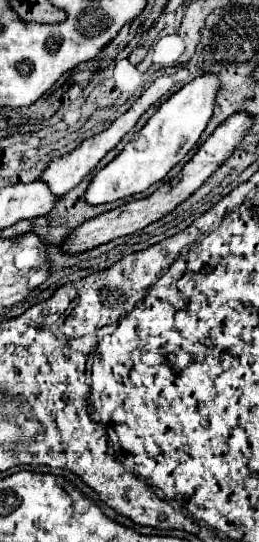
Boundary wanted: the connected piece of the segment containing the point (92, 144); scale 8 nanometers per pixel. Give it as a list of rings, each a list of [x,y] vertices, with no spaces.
[[[159,76],[159,78],[155,78],[155,82],[137,98],[137,102],[135,102],[123,116],[119,116],[119,118],[117,118],[107,130],[103,130],[101,134],[97,134],[97,136],[93,136],[93,138],[87,138],[81,146],[77,146],[77,148],[71,150],[69,154],[59,156],[59,158],[53,158],[53,160],[49,162],[49,166],[43,170],[43,174],[39,176],[39,180],[45,182],[45,184],[49,186],[49,190],[51,190],[55,196],[63,196],[65,192],[73,190],[89,172],[95,170],[95,166],[101,162],[101,158],[103,158],[109,150],[113,150],[113,148],[119,144],[119,140],[137,124],[137,120],[145,114],[145,110],[147,110],[149,106],[153,106],[157,100],[161,100],[163,94],[169,92],[171,86],[173,86],[173,78],[171,78],[171,76]]]

